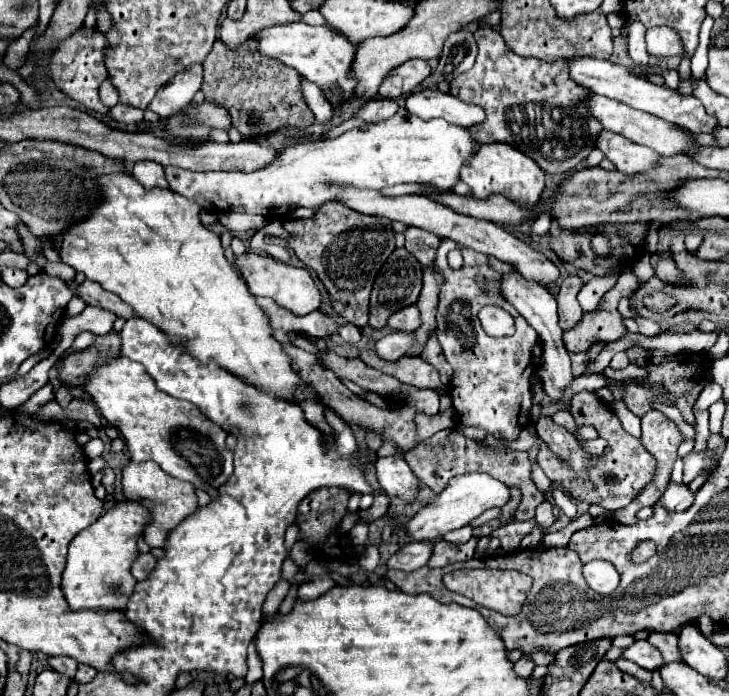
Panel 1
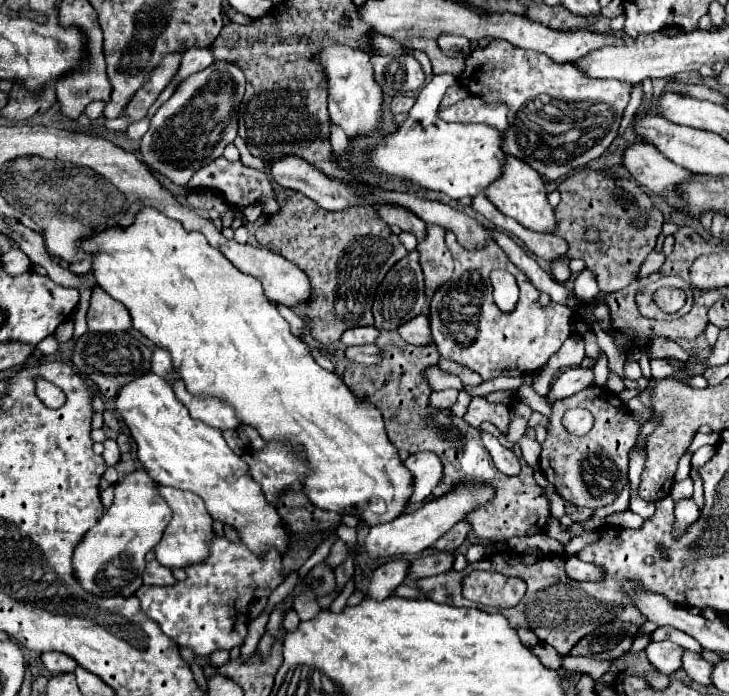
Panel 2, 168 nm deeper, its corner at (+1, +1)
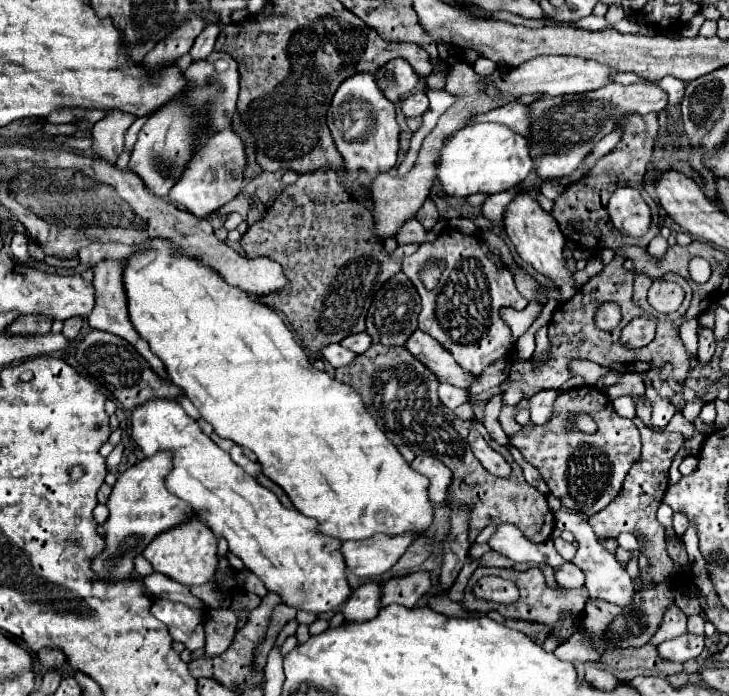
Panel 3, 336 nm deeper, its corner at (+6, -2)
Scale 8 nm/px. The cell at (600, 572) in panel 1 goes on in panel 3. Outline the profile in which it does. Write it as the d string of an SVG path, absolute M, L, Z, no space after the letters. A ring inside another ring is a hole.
M564 563L562 567L556 569L556 581L558 581L558 587L566 587L566 589L582 587L584 585L584 573L576 565Z

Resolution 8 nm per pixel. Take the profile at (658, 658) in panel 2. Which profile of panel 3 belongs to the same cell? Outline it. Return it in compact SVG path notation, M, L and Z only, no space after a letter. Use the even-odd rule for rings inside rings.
M684 633L676 639L664 641L658 645L658 655L666 661L674 663L684 663L688 659L696 659L704 649L704 637L702 635L692 635Z

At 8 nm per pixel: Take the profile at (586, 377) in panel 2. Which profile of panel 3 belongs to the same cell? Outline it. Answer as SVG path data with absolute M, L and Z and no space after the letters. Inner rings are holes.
M548 389L548 391L540 391L540 393L530 397L528 411L530 411L530 417L532 417L534 425L544 425L544 423L550 421L552 407L554 407L554 401L556 401L558 395L560 395L560 391Z

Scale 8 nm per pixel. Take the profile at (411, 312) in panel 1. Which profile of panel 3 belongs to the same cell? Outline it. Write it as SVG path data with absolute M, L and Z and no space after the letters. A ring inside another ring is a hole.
M416 329L408 337L406 349L416 359L420 359L434 375L438 375L438 379L442 383L450 383L460 389L466 389L470 385L470 381L474 379L472 373L468 373L460 365L456 365L452 355L448 355L448 351L444 351L444 347L440 347L440 343L436 343L436 339L428 337L420 329Z

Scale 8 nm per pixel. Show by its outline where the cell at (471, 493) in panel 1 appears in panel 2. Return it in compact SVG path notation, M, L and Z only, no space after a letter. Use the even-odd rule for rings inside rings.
M457 486L455 492L449 492L449 496L443 498L435 498L431 502L427 502L423 508L409 512L409 514L401 514L399 518L395 518L393 522L387 524L377 524L369 530L367 538L365 538L365 552L371 558L387 558L387 556L405 556L405 554L419 554L423 550L427 550L439 536L443 536L451 526L455 526L457 522L465 520L467 512L471 512L473 508L489 502L493 498L493 488L489 486Z

